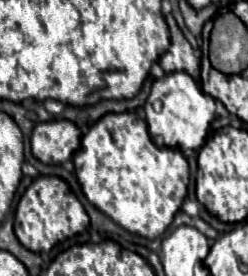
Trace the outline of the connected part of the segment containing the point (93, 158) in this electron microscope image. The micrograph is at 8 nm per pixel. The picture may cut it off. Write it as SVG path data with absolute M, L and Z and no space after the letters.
M111 112L99 118L95 126L91 126L91 130L83 136L81 148L73 154L73 164L75 164L77 180L87 200L93 206L97 206L101 212L105 212L113 222L129 230L131 234L149 240L161 236L167 230L167 226L173 222L173 216L181 208L183 198L187 194L189 164L185 156L179 150L159 150L147 132L145 120L141 120L133 112L119 112L119 114Z

